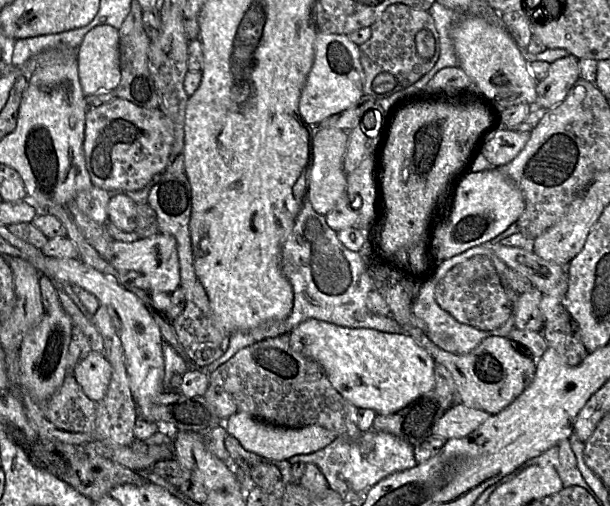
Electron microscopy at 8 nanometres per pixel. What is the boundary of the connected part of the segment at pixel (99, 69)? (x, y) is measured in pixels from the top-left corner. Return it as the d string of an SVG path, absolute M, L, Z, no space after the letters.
M98 25L84 37L77 50L78 73L85 96L114 90L120 82L119 30Z

